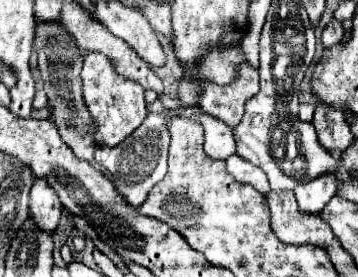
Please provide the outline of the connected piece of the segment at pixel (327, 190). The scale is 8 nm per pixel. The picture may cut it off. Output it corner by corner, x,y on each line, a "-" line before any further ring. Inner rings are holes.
325,172
323,176
317,176
305,184
297,184
295,196
299,208
303,208
303,212
317,212
323,208
323,204
327,204
327,200
331,200
331,196
335,196
335,188
335,172

